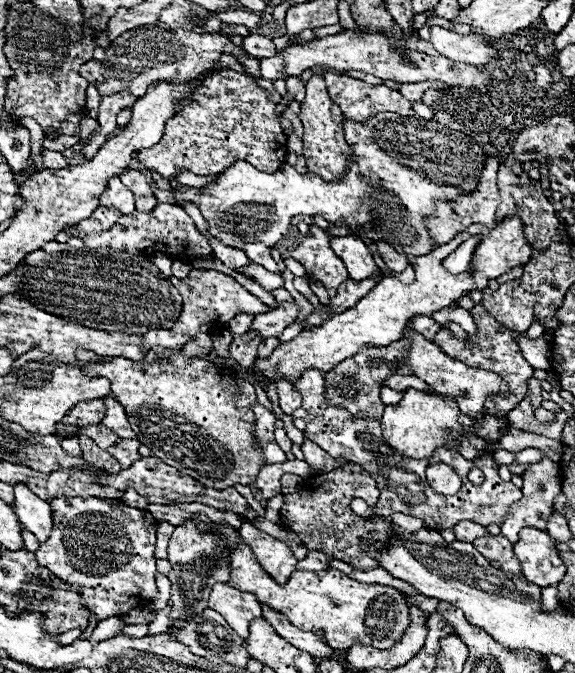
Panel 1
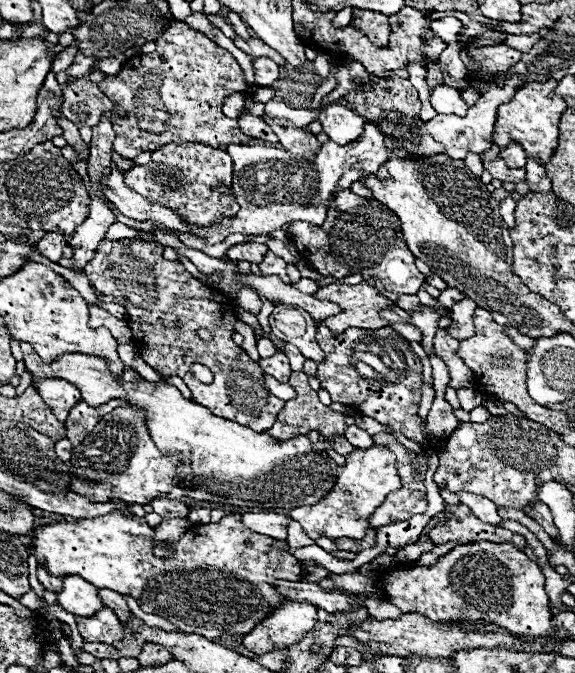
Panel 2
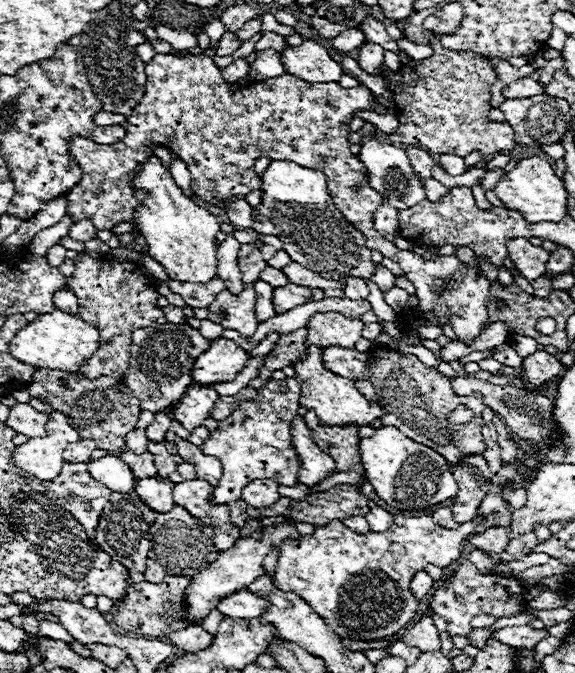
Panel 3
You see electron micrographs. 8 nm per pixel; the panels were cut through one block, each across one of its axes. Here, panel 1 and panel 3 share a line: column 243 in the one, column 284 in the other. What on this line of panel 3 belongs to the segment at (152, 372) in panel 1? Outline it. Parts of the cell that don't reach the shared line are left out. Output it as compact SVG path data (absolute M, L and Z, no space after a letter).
M296 378L268 380L268 384L258 390L258 394L262 394L262 398L240 404L240 408L232 416L228 416L228 420L220 420L218 428L210 432L206 444L202 446L202 452L212 454L222 462L224 474L218 486L214 486L216 504L228 504L232 500L238 500L240 490L256 478L270 478L276 484L286 486L298 484L300 458L292 448L290 424L300 410L300 382Z

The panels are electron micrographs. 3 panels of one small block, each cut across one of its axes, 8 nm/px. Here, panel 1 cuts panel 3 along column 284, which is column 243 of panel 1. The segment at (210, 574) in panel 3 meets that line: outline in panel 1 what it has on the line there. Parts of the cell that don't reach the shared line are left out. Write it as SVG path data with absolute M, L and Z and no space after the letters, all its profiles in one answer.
M244 522L238 532L240 532L244 544L248 544L252 548L252 552L256 554L258 562L262 564L262 568L278 584L286 584L290 574L296 570L296 562L298 562L294 558L292 550L282 540L260 532L258 528L254 528L248 522Z

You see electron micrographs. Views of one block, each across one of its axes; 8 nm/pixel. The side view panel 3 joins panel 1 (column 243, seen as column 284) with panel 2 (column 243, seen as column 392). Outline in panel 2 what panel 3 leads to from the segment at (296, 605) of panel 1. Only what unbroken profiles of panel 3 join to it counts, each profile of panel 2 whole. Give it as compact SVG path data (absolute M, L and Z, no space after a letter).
M110 512L98 518L80 518L76 522L56 522L44 524L32 530L34 540L30 544L30 554L36 556L38 564L44 564L52 576L80 576L94 584L96 588L108 588L122 596L132 596L144 612L166 618L176 624L186 634L200 634L214 640L222 634L248 634L256 624L266 618L274 606L282 602L282 596L274 590L274 580L300 580L302 564L286 552L286 542L270 540L258 532L250 532L242 524L240 514L228 514L220 522L196 525L178 542L170 544L174 552L168 560L160 560L152 554L154 528L146 524L144 518L134 514L122 516L120 512Z

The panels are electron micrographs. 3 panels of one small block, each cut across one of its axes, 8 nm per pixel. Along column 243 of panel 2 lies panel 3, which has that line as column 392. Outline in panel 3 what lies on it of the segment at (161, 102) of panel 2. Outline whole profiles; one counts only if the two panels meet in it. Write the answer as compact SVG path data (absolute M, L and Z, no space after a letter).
M440 40L430 44L432 56L408 60L390 74L390 90L396 100L396 132L388 134L392 144L416 146L430 154L468 156L474 150L498 154L514 148L514 130L508 122L490 122L490 88L498 80L488 58L471 52L454 52L442 48Z

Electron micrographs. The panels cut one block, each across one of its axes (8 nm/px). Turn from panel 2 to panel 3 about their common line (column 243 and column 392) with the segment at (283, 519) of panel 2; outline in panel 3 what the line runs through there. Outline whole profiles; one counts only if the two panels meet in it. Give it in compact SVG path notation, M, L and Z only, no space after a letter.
M374 506L374 508L370 508L370 512L366 514L366 520L368 520L368 524L370 524L370 530L374 530L374 532L384 532L384 530L388 530L390 524L394 522L394 514L386 512L386 510L380 508L380 506Z

